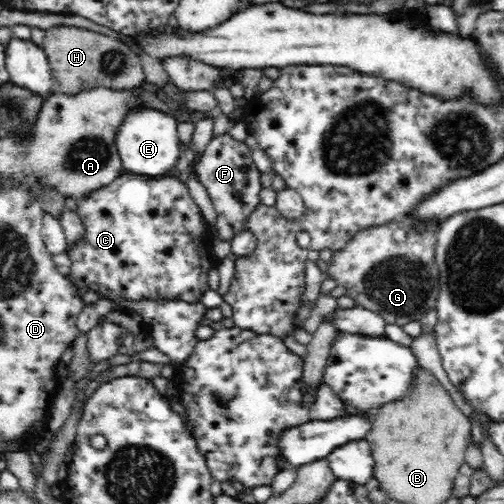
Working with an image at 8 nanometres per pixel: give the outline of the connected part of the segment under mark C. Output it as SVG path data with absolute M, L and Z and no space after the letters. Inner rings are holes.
M126 174L114 179L108 186L97 188L96 191L90 192L87 196L82 196L76 201L76 214L80 217L82 225L84 225L84 236L76 242L76 244L68 244L66 254L70 257L70 283L74 284L74 295L83 300L83 294L86 291L94 291L100 295L106 295L108 299L114 299L116 305L122 297L130 299L131 301L138 301L142 299L152 300L183 300L186 303L197 303L200 301L204 292L209 288L208 272L211 268L216 268L220 264L220 258L211 252L210 236L207 232L207 225L202 214L201 208L196 204L196 201L190 196L187 184L182 182L176 175L166 175L151 177L148 175L136 176L136 174Z

